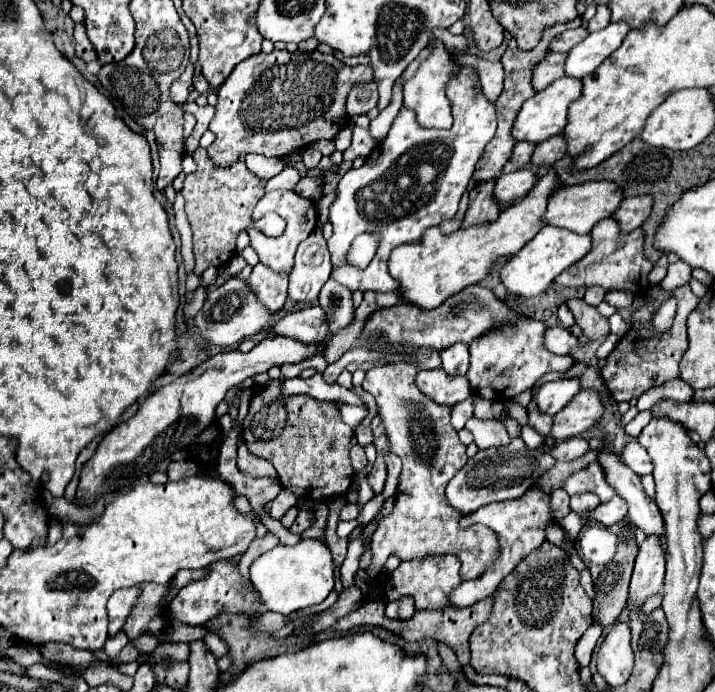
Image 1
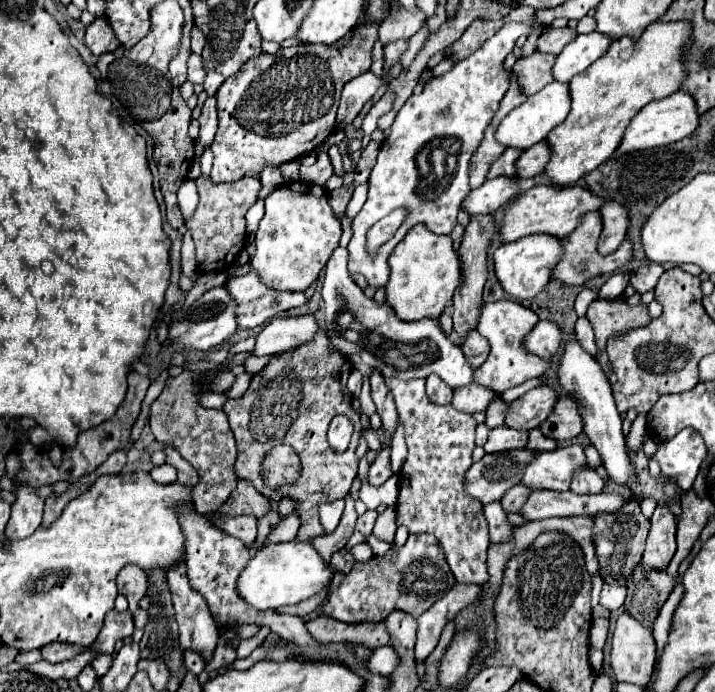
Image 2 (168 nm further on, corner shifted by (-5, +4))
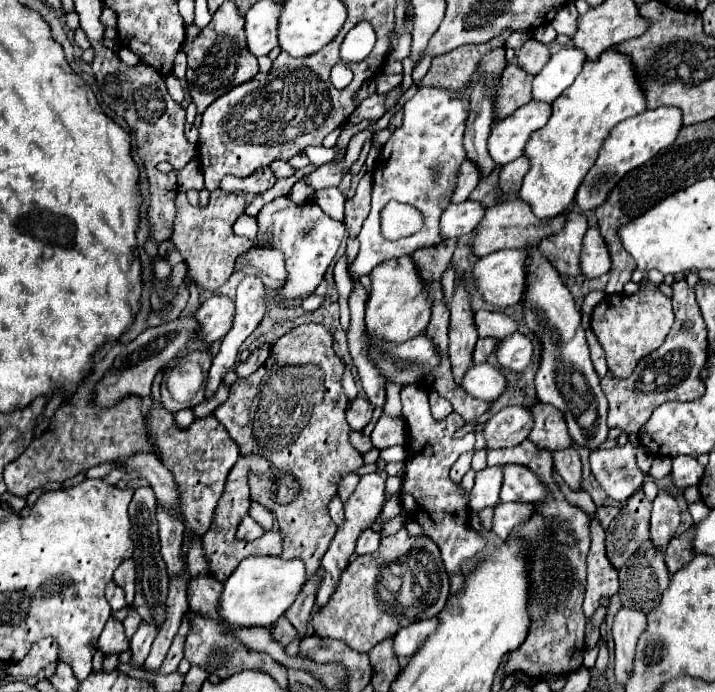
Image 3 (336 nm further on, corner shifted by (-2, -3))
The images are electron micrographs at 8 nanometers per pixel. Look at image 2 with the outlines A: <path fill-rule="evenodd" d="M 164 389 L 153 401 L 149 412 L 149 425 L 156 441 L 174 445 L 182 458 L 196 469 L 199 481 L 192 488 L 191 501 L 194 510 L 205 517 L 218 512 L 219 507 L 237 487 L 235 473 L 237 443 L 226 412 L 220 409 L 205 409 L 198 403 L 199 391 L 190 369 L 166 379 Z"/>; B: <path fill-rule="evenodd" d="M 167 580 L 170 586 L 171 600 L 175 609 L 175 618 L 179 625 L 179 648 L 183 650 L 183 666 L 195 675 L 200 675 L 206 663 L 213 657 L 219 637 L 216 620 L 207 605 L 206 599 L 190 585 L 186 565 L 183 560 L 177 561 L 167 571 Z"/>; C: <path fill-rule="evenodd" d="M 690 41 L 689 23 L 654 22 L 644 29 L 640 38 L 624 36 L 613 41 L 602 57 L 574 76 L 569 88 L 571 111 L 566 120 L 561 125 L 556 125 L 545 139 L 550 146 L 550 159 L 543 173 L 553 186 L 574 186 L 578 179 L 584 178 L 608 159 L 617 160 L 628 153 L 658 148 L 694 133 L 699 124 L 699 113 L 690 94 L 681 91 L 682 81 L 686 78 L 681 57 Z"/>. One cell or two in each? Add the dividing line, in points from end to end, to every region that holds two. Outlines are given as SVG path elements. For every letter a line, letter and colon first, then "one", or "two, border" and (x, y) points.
A: one
B: two, border (183, 652), (187, 649), (195, 650), (206, 662)
C: two, border (680, 90), (678, 89), (664, 98), (652, 100), (646, 104), (629, 121), (611, 158)

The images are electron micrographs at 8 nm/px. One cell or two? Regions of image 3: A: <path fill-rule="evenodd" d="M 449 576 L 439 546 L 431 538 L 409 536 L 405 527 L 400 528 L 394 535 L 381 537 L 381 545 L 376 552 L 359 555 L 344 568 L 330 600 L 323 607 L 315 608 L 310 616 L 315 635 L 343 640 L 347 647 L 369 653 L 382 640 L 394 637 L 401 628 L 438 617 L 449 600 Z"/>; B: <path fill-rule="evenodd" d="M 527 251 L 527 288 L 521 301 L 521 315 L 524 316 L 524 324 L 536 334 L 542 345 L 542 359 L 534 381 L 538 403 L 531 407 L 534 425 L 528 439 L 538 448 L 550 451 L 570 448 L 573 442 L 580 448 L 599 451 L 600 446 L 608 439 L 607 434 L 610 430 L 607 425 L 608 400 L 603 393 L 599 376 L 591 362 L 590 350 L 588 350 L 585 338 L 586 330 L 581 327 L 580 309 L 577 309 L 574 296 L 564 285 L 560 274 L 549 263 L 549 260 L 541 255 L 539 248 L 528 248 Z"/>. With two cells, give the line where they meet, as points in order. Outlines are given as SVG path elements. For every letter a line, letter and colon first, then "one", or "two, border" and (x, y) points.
A: one
B: two, border (538, 401), (551, 403), (562, 413), (572, 442)

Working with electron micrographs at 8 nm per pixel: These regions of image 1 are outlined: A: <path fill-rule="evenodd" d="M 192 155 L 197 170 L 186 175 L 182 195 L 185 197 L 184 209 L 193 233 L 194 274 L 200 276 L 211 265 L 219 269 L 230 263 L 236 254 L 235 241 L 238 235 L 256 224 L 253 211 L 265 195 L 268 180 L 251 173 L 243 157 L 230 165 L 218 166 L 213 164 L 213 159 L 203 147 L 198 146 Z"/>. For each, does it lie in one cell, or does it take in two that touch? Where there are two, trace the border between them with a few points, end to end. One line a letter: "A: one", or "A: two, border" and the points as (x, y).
A: one

